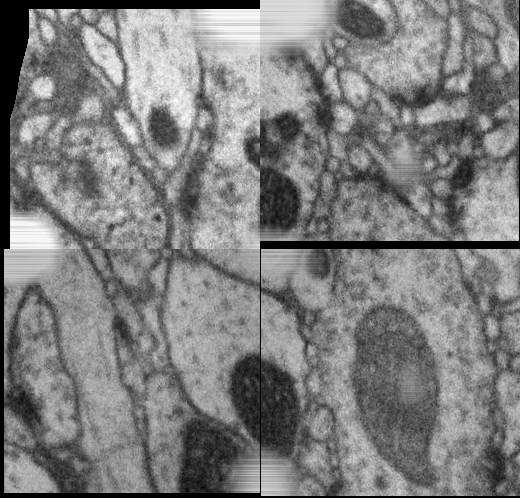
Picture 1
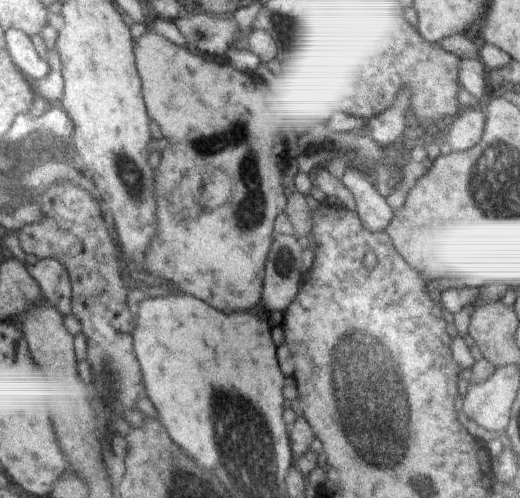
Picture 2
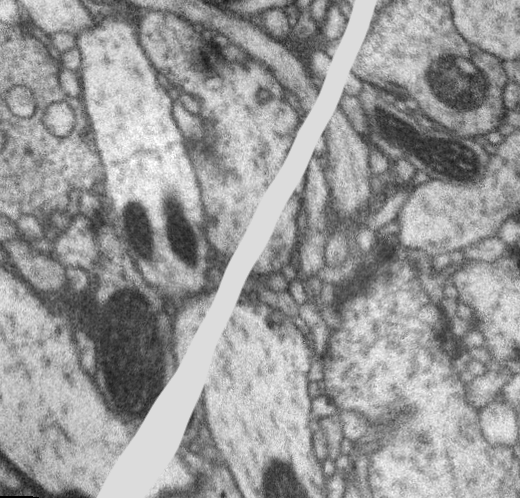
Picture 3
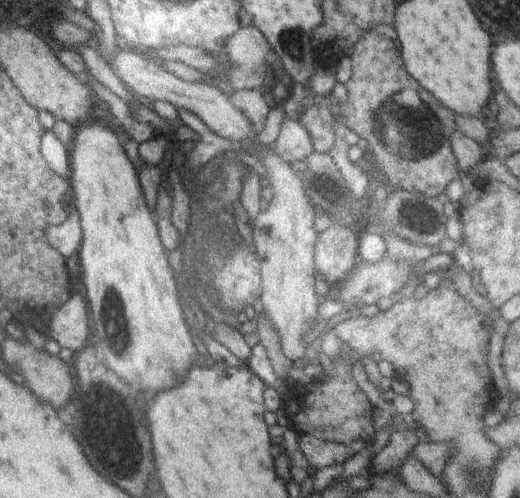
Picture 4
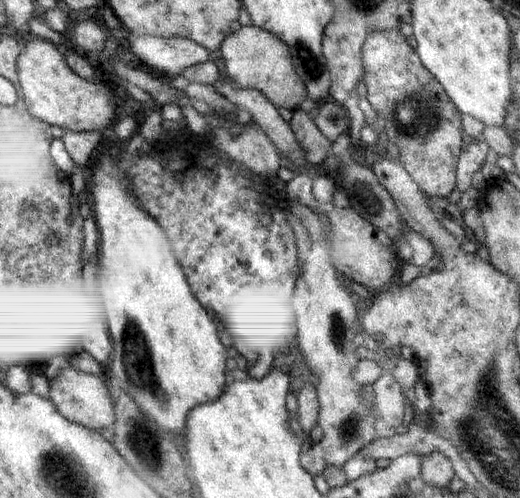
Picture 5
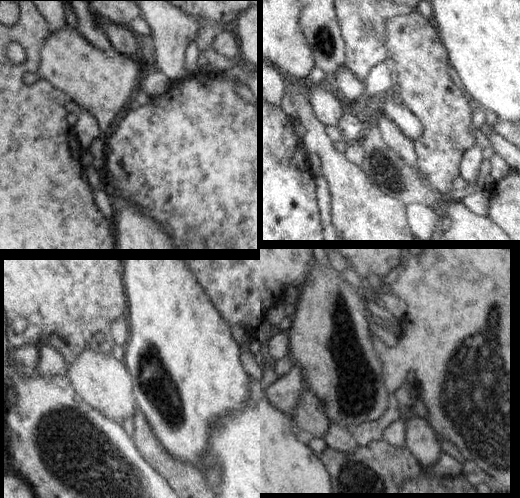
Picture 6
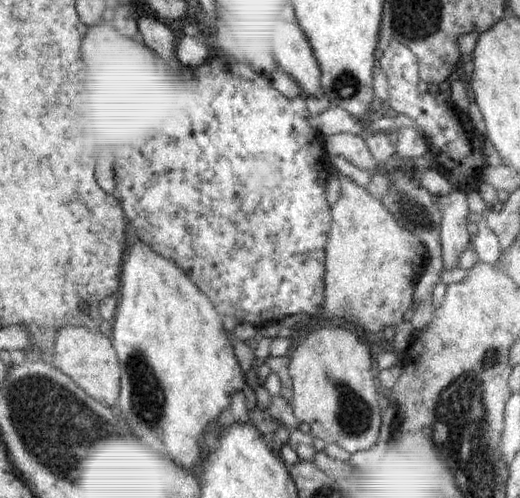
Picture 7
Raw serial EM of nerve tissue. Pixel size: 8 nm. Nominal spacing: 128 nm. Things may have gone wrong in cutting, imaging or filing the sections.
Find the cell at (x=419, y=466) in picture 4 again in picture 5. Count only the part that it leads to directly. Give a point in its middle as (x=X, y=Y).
(x=437, y=469)

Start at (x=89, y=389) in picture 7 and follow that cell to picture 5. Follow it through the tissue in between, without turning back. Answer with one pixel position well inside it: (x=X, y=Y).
(x=84, y=399)

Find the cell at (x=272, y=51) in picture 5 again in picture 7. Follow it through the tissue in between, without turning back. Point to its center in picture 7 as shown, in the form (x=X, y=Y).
(x=290, y=51)

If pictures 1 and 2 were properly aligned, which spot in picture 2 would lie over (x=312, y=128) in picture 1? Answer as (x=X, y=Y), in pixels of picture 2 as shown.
(x=269, y=145)

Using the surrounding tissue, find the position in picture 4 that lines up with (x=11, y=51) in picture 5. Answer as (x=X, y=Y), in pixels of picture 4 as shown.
(x=7, y=46)

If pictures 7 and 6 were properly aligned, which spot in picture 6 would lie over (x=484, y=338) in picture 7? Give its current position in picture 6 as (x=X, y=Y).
(x=487, y=293)

